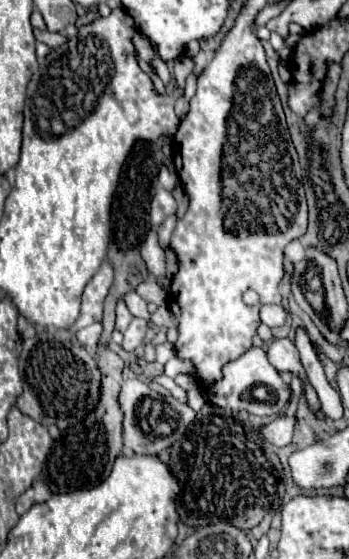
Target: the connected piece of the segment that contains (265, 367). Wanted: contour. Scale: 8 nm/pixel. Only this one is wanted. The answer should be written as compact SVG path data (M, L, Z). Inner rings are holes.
M258 347L248 349L240 359L228 363L224 367L224 379L216 381L212 387L208 387L206 393L208 393L208 399L212 405L218 405L222 409L232 409L234 413L238 413L238 409L246 409L248 413L254 413L254 415L278 415L284 411L284 407L292 399L292 389L282 381L278 371L272 367L272 363L266 357L266 351L258 349ZM256 385L266 385L270 391L274 391L276 403L262 403L256 399L248 399Z

